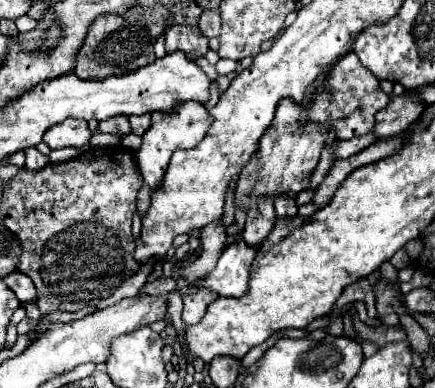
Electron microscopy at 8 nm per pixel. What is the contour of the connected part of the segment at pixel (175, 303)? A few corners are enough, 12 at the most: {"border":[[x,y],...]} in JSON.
{"border":[[176,292],[169,293],[168,314],[177,331],[185,330],[181,321],[183,299]]}

